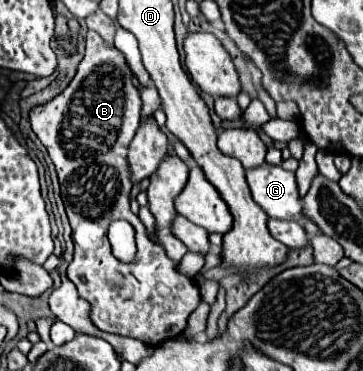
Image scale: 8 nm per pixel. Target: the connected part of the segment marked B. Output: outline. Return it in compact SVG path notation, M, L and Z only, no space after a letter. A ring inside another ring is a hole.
M88 37L88 47L74 79L52 101L34 107L30 111L30 123L36 137L48 149L48 155L58 171L62 201L66 205L66 213L72 225L72 239L76 245L74 259L68 265L68 277L76 285L80 297L84 297L90 303L90 321L100 331L122 337L134 337L148 345L158 345L166 339L180 335L186 329L190 313L200 303L200 293L196 281L174 269L174 261L168 259L168 255L158 243L152 243L148 239L144 225L130 211L128 195L132 183L128 181L128 167L124 163L124 155L128 153L128 145L134 139L136 129L140 127L140 109L140 91L132 83L132 71L124 55L112 45L108 45L104 39ZM114 219L126 219L136 229L138 259L132 265L124 265L116 257L112 257L106 231Z

